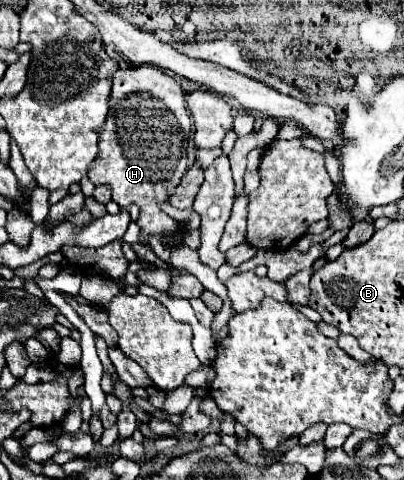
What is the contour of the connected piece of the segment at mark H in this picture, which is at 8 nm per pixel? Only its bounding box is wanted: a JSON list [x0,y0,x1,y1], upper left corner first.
[88,65,192,243]

